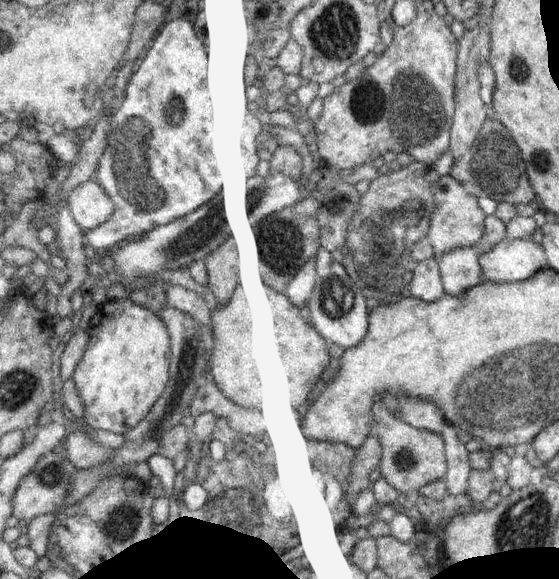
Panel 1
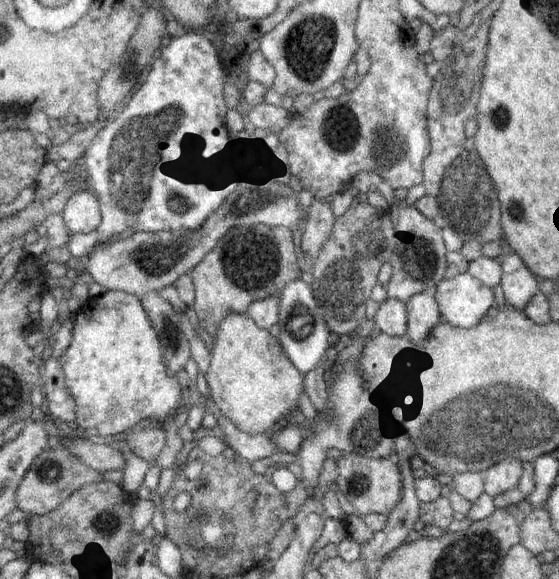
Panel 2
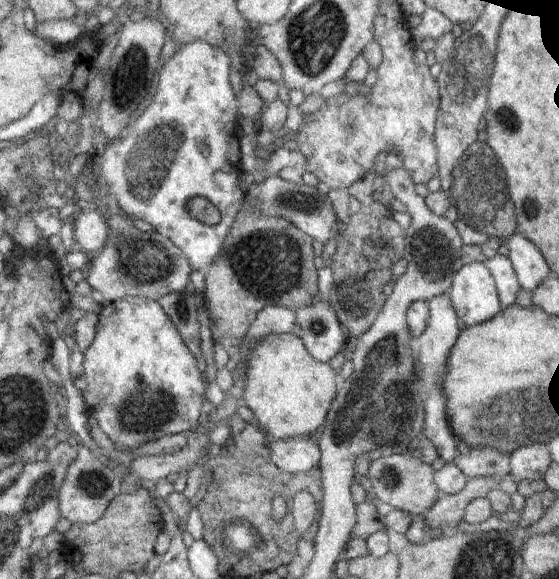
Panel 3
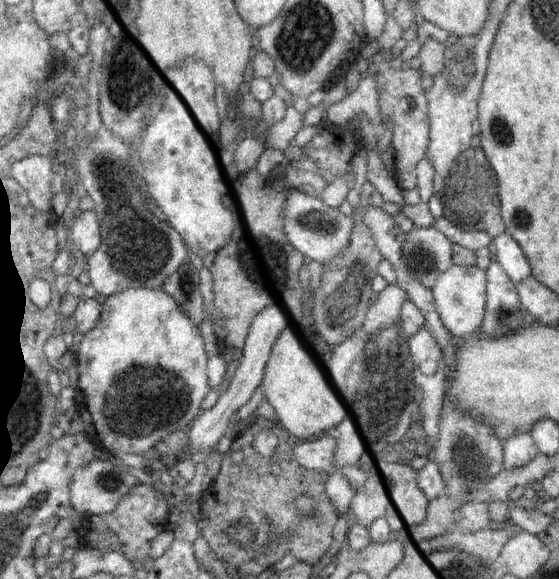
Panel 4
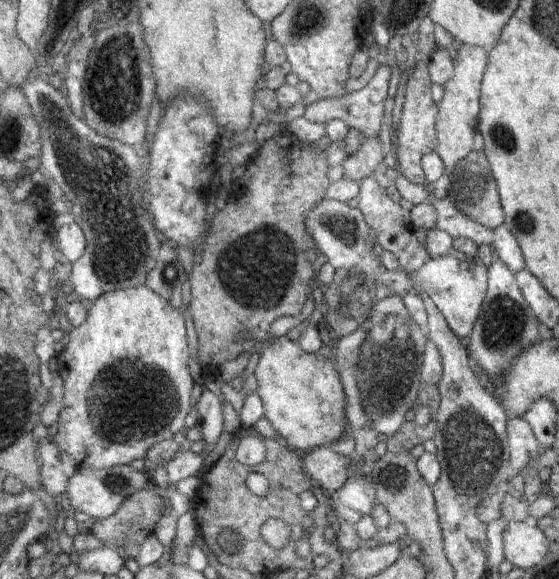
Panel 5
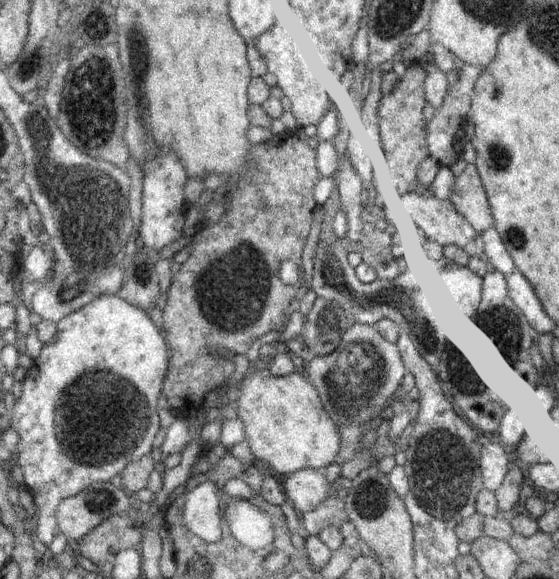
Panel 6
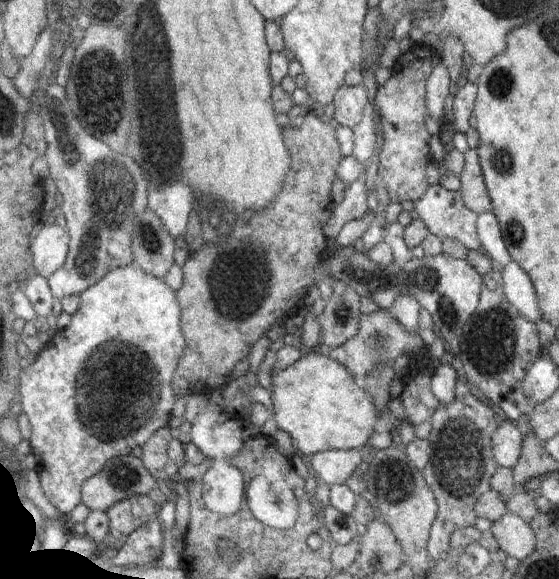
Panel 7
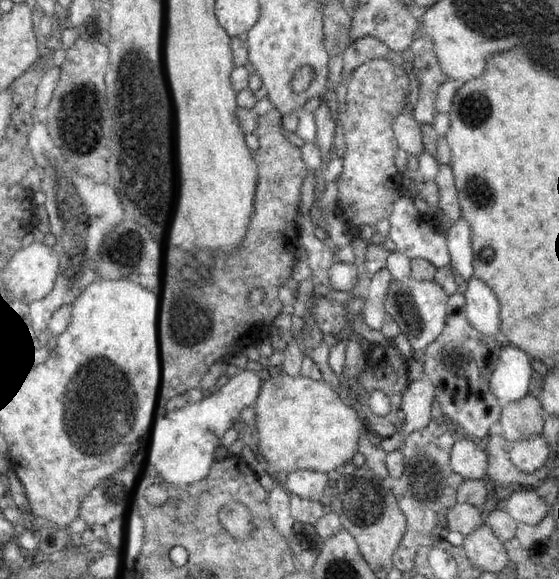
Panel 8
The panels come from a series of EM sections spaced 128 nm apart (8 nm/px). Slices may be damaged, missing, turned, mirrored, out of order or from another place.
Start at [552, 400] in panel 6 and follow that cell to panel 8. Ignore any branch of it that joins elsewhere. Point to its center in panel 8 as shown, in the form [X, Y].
[511, 379]

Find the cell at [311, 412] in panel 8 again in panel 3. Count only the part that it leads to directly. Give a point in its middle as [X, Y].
[289, 392]

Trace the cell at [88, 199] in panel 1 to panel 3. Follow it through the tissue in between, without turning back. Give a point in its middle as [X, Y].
[90, 226]

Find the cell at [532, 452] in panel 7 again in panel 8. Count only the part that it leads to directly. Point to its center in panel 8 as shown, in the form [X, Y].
[501, 469]

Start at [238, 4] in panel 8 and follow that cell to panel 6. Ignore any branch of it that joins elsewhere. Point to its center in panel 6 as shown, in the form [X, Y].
[255, 8]

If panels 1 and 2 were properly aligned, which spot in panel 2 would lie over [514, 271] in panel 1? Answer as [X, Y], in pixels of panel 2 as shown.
[476, 308]

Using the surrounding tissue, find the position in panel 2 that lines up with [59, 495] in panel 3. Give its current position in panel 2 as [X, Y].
[29, 481]

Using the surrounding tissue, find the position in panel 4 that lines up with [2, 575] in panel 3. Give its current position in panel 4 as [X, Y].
[5, 573]

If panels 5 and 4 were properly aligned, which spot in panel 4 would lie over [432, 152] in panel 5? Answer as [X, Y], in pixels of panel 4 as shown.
[425, 156]

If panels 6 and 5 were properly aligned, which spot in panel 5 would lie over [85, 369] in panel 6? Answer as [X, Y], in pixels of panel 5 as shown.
[110, 346]

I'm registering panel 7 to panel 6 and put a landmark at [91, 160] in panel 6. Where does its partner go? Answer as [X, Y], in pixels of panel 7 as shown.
[109, 142]

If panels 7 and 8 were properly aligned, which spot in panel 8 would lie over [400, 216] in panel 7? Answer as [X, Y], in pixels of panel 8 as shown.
[369, 234]

